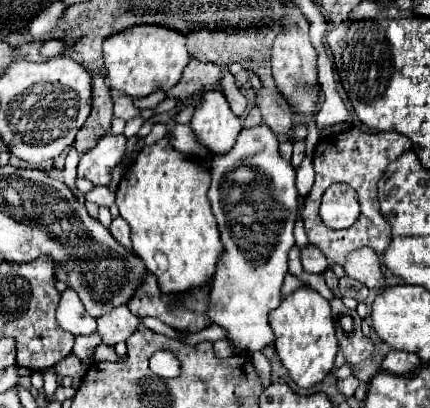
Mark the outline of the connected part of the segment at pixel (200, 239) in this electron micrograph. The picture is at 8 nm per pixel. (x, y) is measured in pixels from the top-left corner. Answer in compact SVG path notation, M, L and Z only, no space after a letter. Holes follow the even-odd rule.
M164 136L152 146L144 146L118 184L116 204L120 216L132 228L132 250L158 278L164 292L184 292L214 276L216 262L222 254L222 242L206 196L208 188L208 168L198 166L188 154L174 150L170 136ZM156 250L166 254L166 270L160 270L154 262Z

